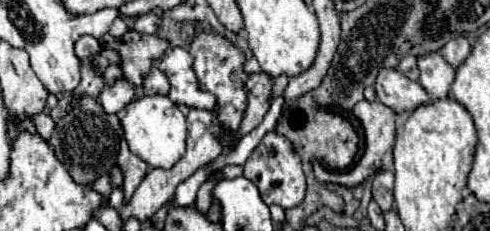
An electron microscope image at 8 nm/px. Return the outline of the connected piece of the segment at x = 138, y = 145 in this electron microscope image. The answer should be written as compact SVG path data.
M142 95L134 99L126 107L126 115L122 117L122 127L130 151L140 159L144 159L150 167L170 169L184 155L186 117L166 95L154 95L154 97Z

